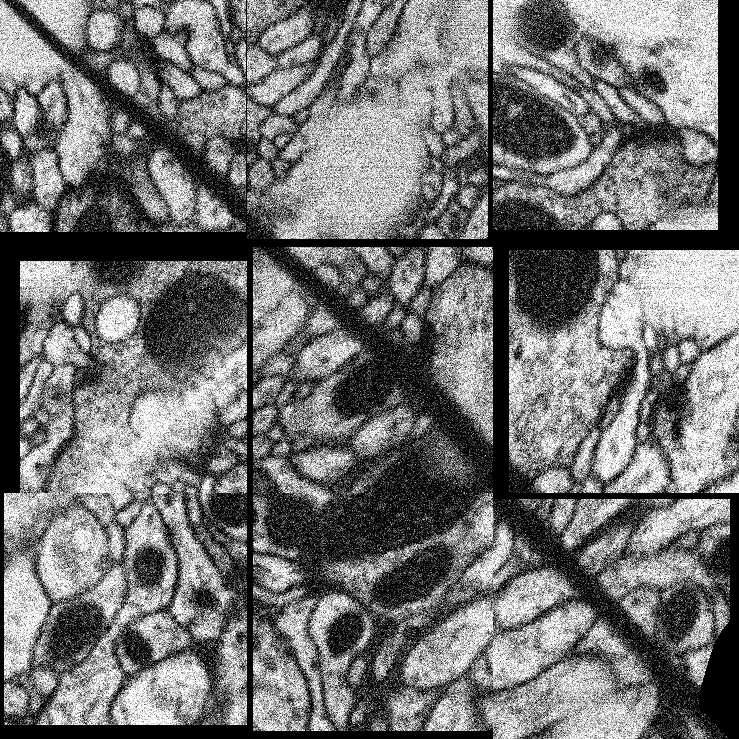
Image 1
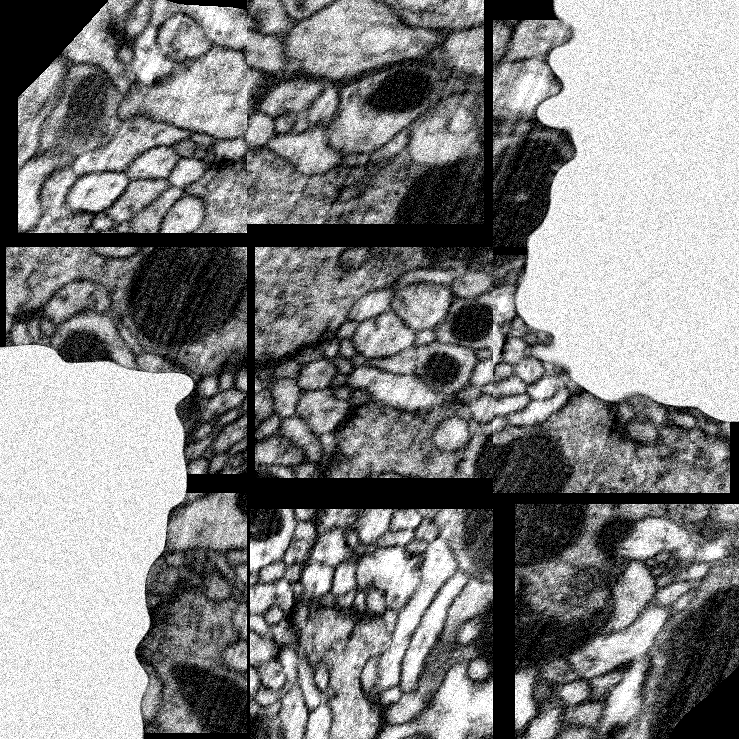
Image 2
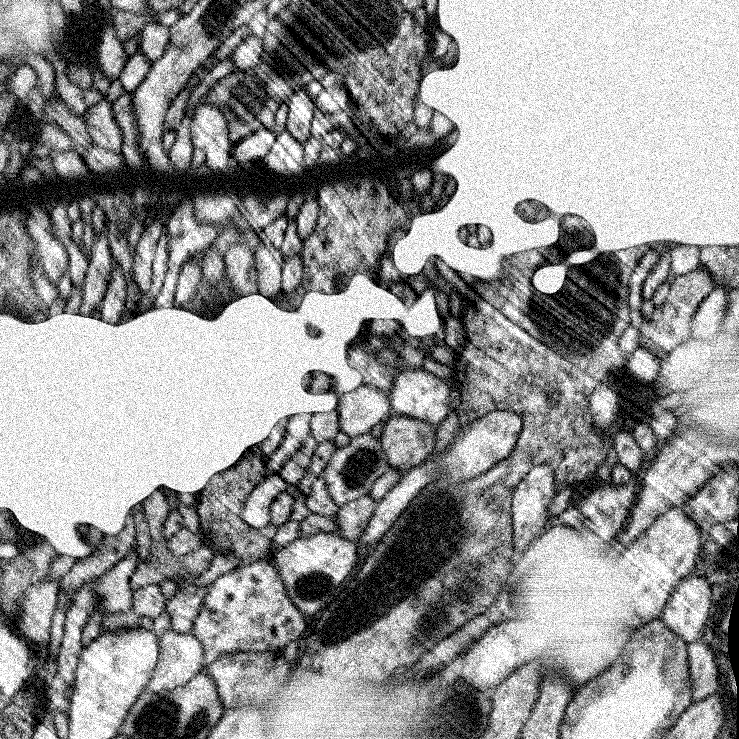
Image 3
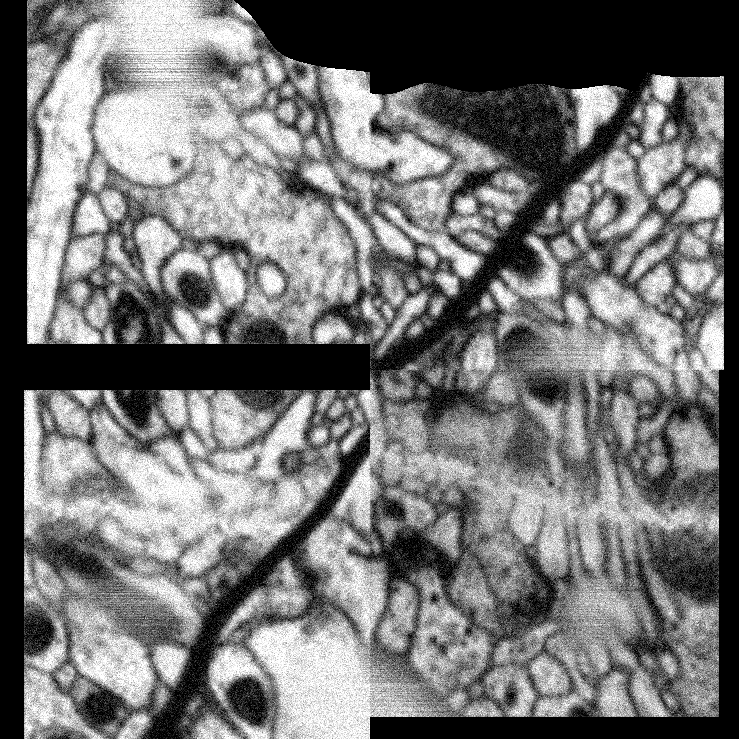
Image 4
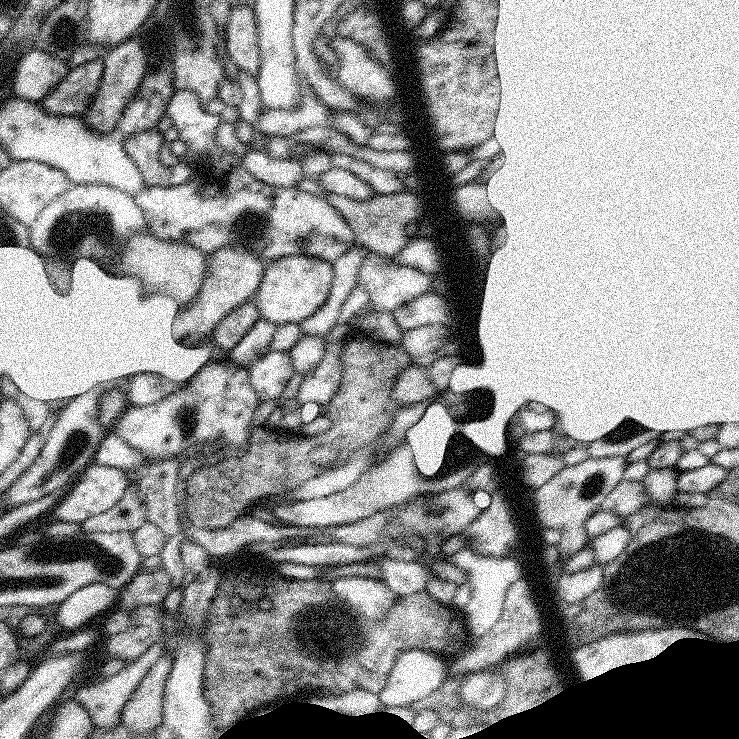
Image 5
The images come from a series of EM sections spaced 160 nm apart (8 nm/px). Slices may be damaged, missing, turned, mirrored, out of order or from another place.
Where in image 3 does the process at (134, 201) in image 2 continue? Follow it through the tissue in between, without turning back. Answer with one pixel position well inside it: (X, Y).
(671, 326)

